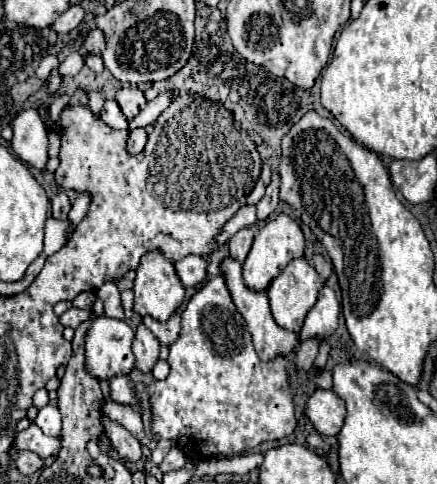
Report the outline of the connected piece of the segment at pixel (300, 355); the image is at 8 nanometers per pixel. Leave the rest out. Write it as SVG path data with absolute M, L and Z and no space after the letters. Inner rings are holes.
M319 336L303 340L303 342L299 344L299 348L297 348L295 364L297 364L299 368L303 368L303 370L309 370L309 368L313 366L313 360L315 360L315 356L317 356L317 352L319 352L319 344L321 344L321 342L323 342L323 338L319 338Z

